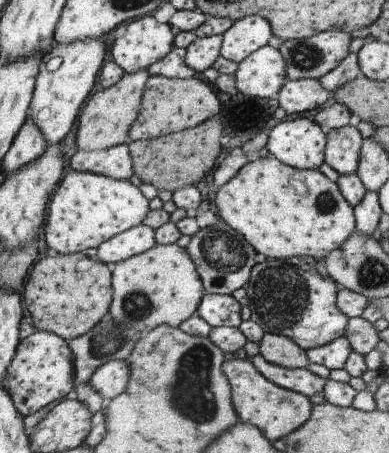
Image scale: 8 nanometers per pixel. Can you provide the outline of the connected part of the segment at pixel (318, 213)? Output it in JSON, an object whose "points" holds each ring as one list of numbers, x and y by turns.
{"points":[[268,155,256,157,246,163,238,173,223,186,218,187,215,203,218,215,234,231,244,235,256,253,267,258,284,260,287,257,326,257,338,249,355,229,355,215,352,205,342,195,338,184,324,176,318,169,301,170,278,161]]}

